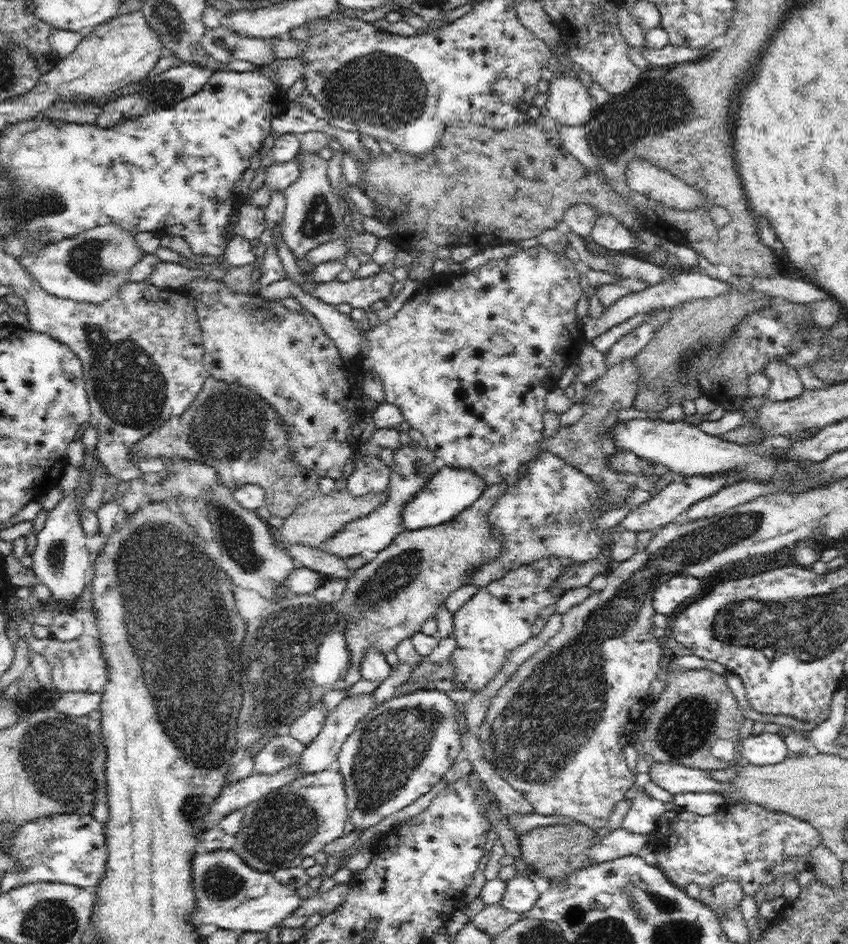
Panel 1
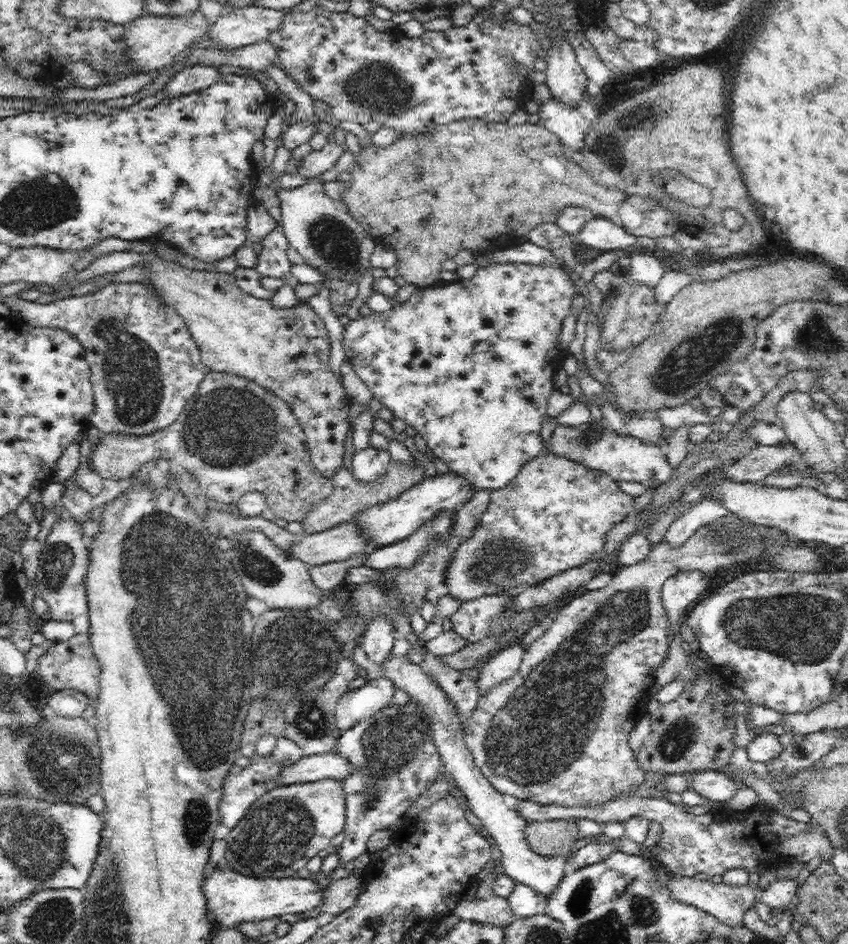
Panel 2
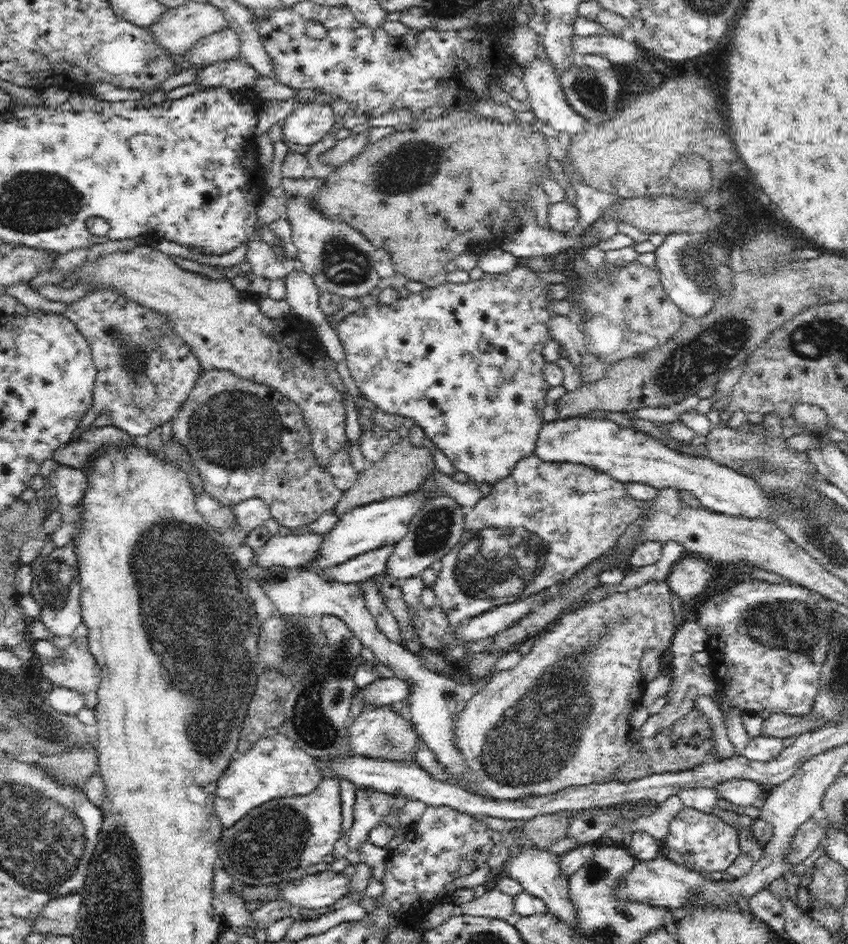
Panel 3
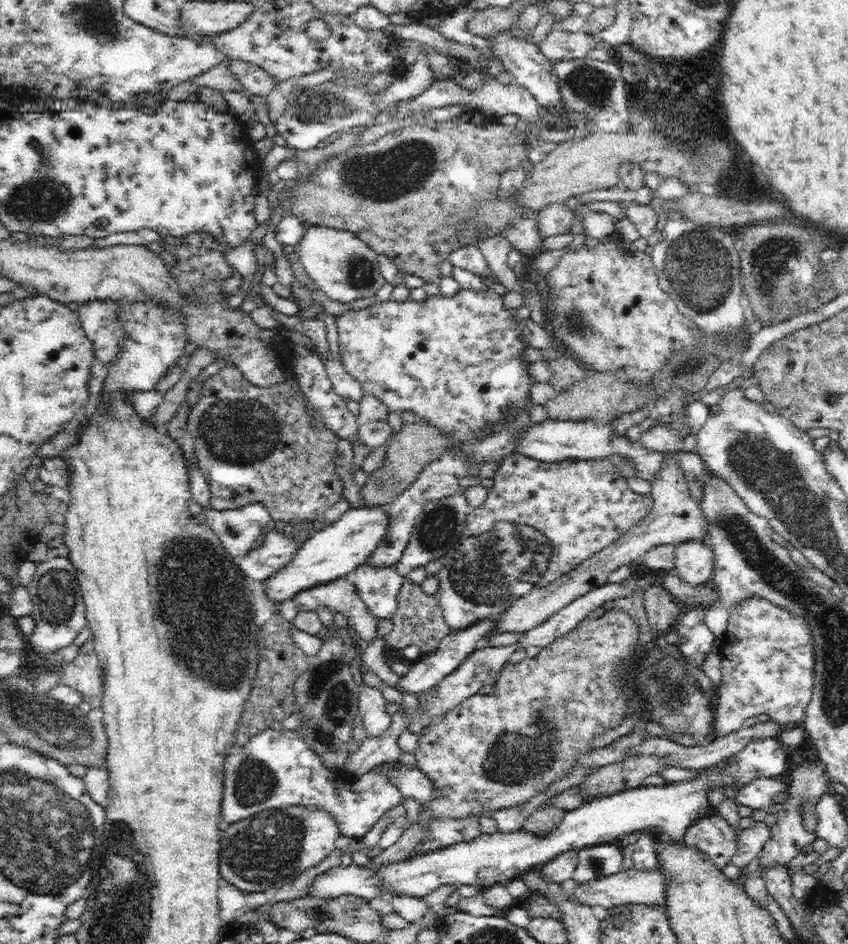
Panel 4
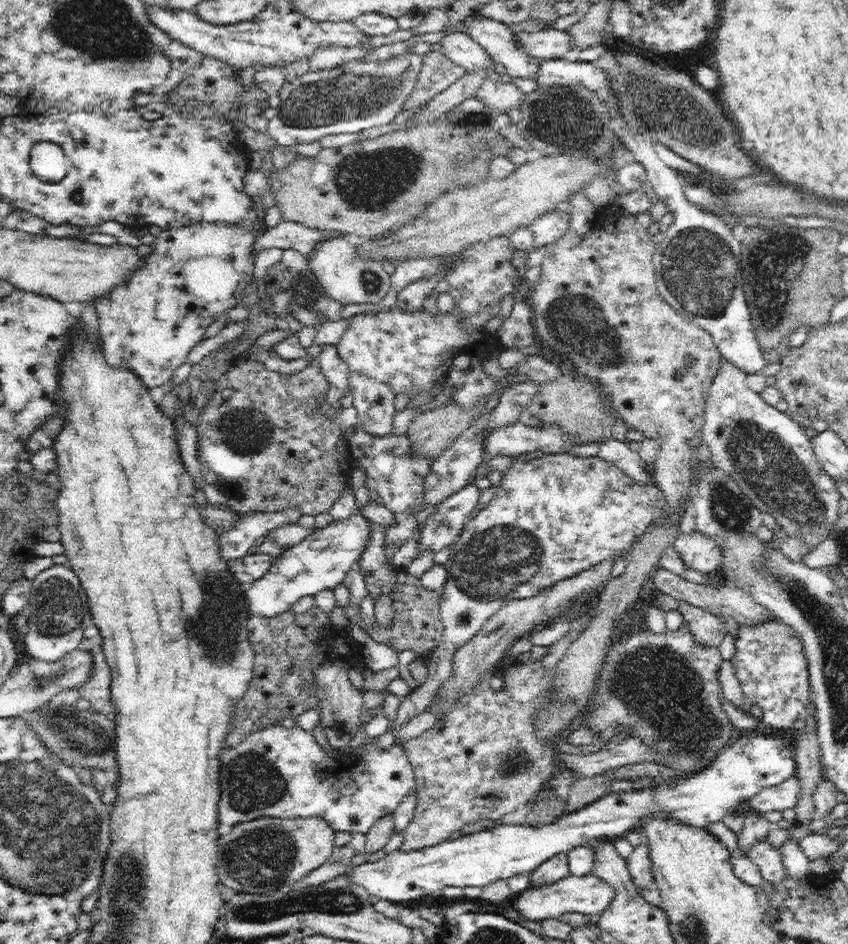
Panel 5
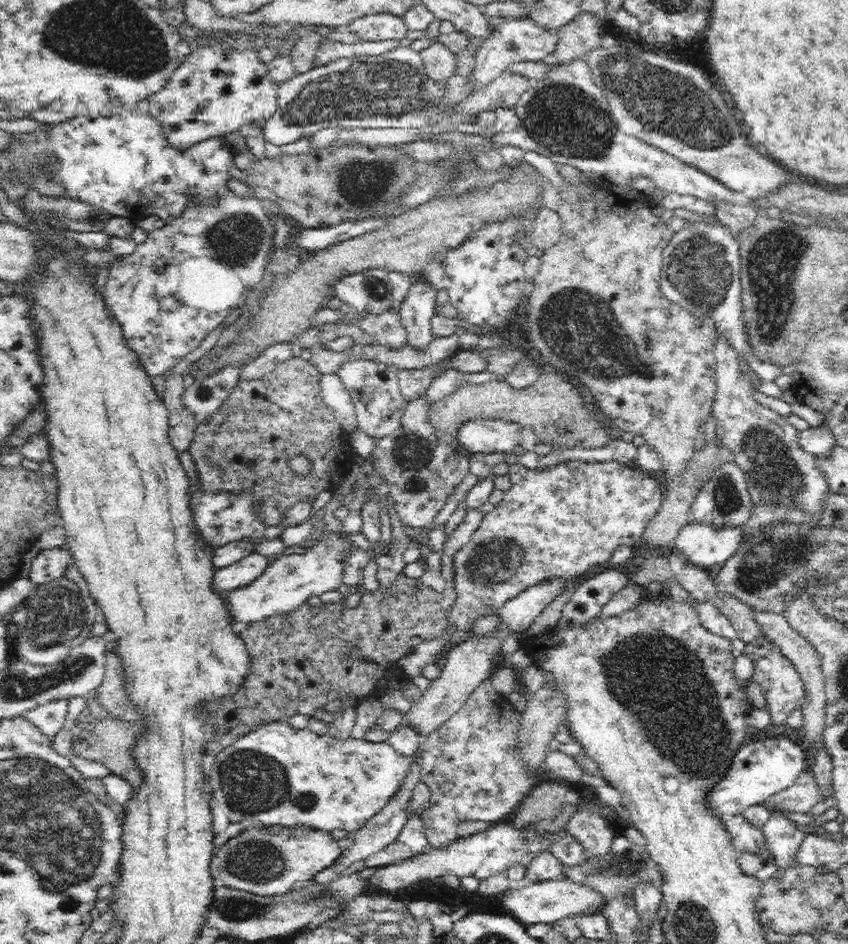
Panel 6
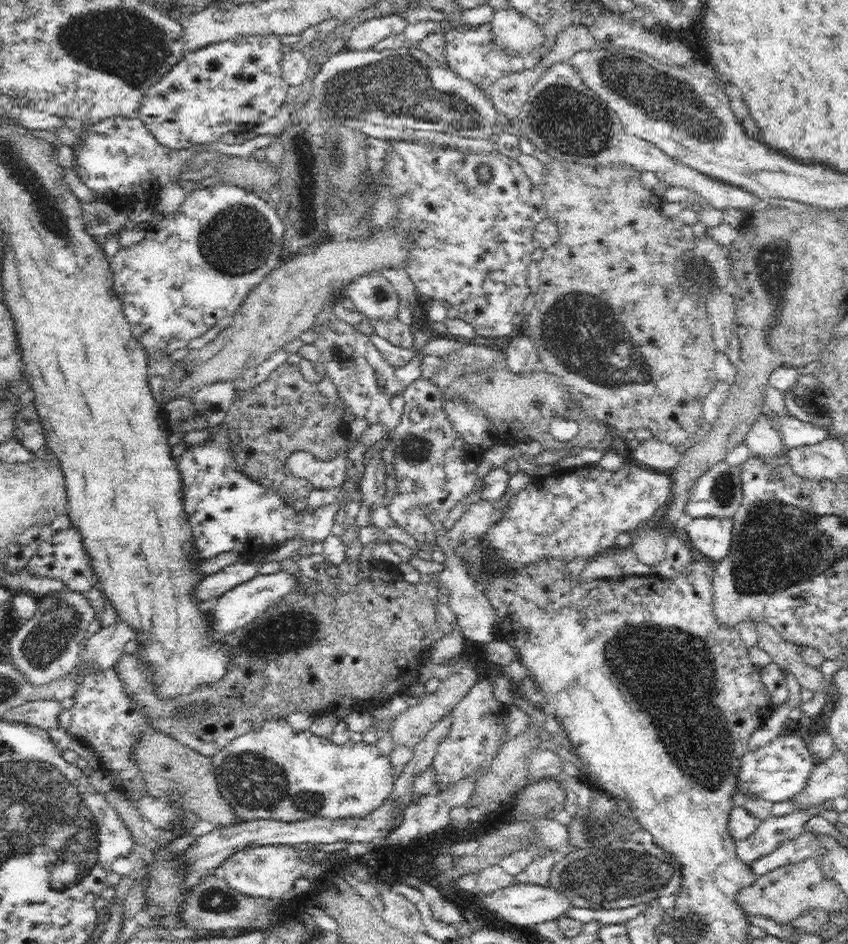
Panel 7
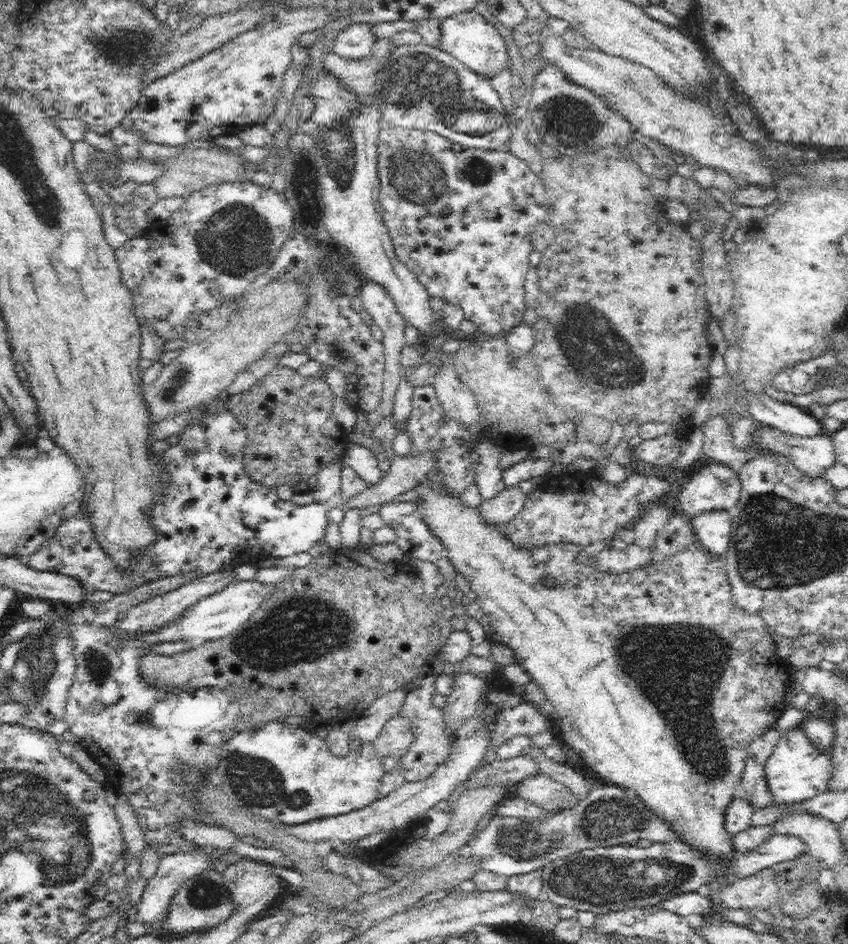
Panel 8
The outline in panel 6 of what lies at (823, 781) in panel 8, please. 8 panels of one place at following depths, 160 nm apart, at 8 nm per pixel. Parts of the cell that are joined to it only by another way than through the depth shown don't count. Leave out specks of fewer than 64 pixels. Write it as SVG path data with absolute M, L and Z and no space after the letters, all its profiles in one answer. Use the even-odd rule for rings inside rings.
M766 738L750 740L736 754L732 770L724 778L724 782L712 792L712 804L716 813L724 821L742 814L749 805L772 801L776 794L788 790L796 784L800 774L810 767L810 757L803 744L796 744L790 738Z

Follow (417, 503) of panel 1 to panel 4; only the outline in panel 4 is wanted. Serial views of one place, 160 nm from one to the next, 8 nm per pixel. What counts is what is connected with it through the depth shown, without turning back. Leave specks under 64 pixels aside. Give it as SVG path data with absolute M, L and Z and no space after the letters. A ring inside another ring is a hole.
M352 507L338 520L326 523L321 530L313 531L310 538L299 545L294 556L288 560L288 564L284 564L272 576L263 580L266 600L279 608L284 600L294 598L300 592L345 578L348 572L356 570L360 564L364 564L373 556L384 533L386 533L386 507L384 509Z

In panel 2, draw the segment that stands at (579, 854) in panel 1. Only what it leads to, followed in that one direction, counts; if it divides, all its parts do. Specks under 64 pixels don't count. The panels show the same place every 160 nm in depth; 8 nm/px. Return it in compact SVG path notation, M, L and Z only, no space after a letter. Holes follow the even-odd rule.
M570 819L528 821L525 830L528 842L536 853L567 852L579 837L577 825Z

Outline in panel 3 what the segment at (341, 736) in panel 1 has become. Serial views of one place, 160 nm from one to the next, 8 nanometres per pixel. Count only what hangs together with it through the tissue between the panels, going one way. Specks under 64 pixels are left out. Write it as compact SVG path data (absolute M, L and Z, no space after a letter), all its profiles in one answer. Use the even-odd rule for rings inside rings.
M380 677L371 685L363 689L363 698L365 702L375 702L375 704L394 704L394 702L408 702L412 690L411 680L405 678Z

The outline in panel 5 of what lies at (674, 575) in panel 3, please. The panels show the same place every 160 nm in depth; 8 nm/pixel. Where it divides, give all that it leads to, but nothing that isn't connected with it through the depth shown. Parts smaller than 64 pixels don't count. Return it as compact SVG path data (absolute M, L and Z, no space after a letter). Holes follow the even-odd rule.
M697 529L689 534L680 532L673 545L690 568L713 575L720 573L726 553L715 537Z

